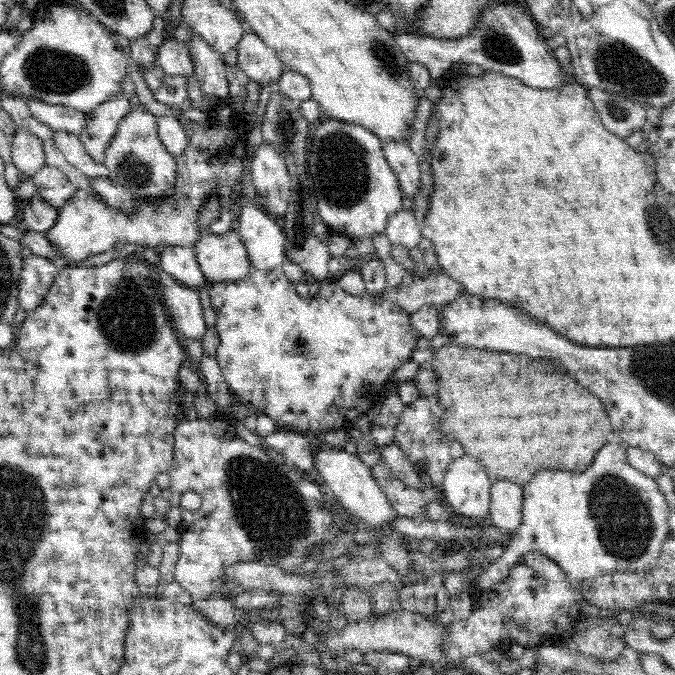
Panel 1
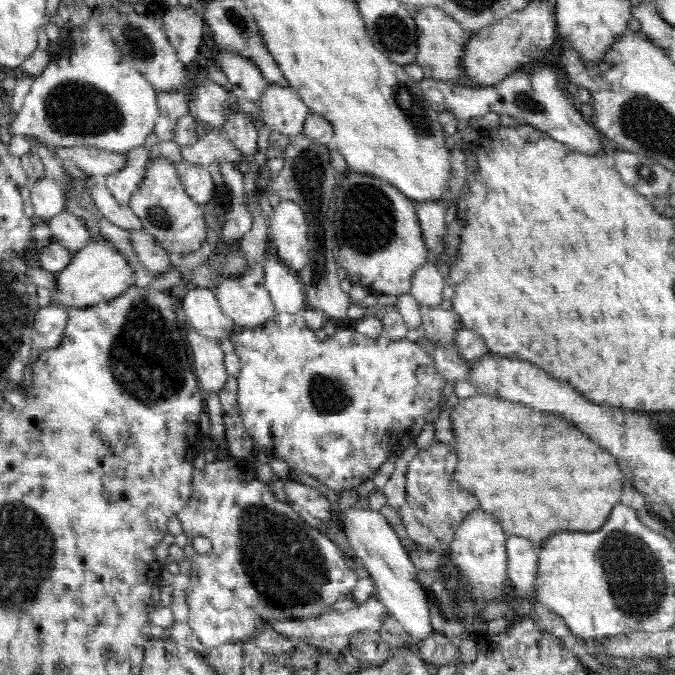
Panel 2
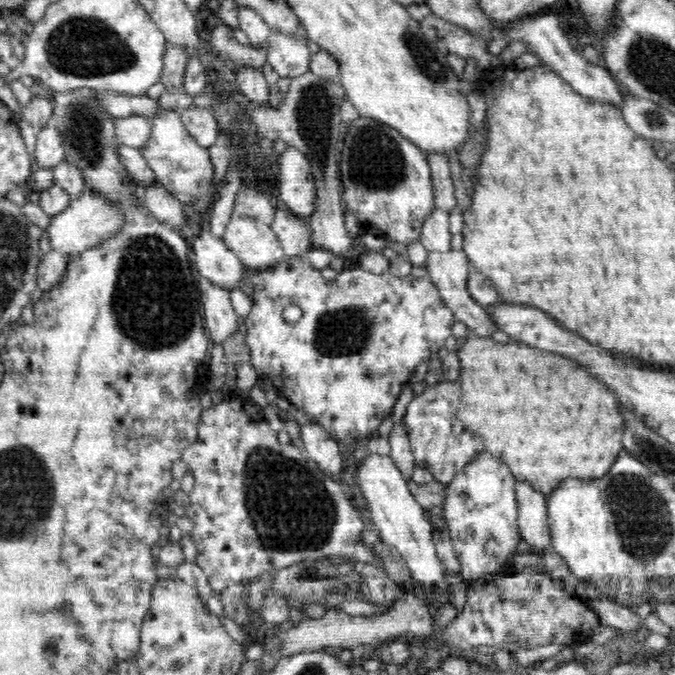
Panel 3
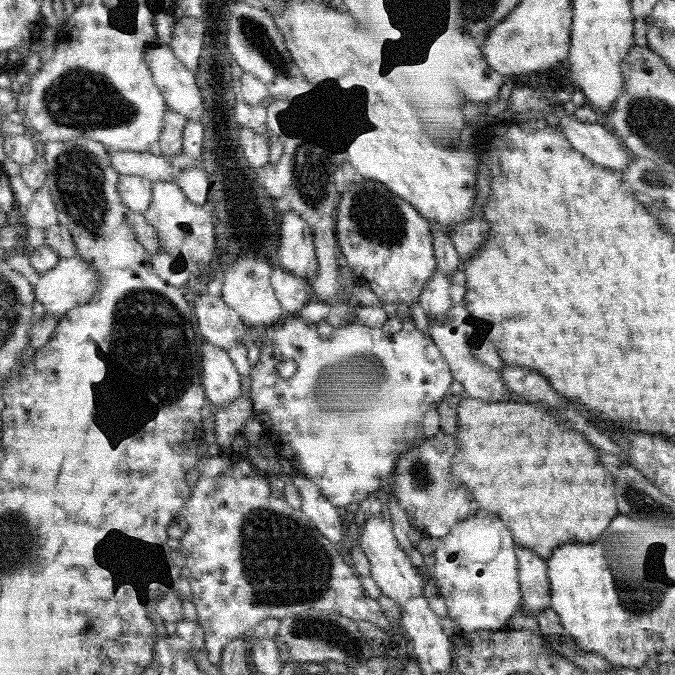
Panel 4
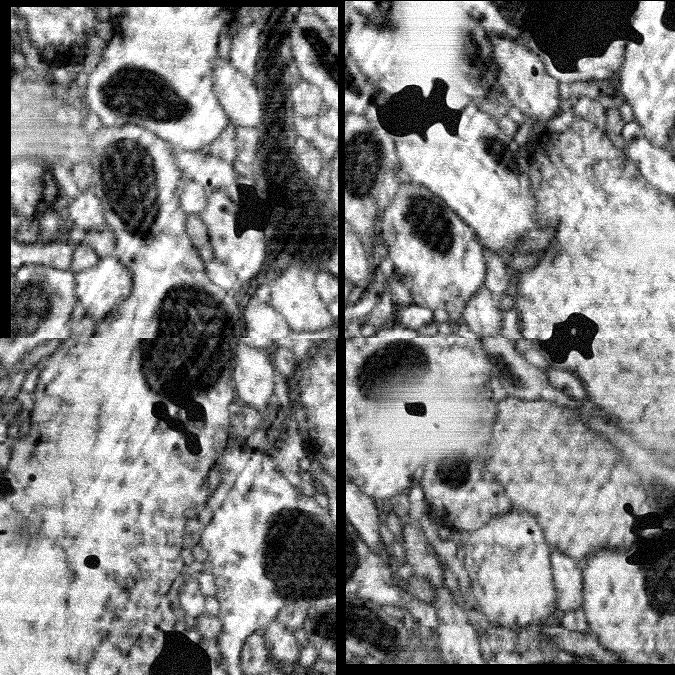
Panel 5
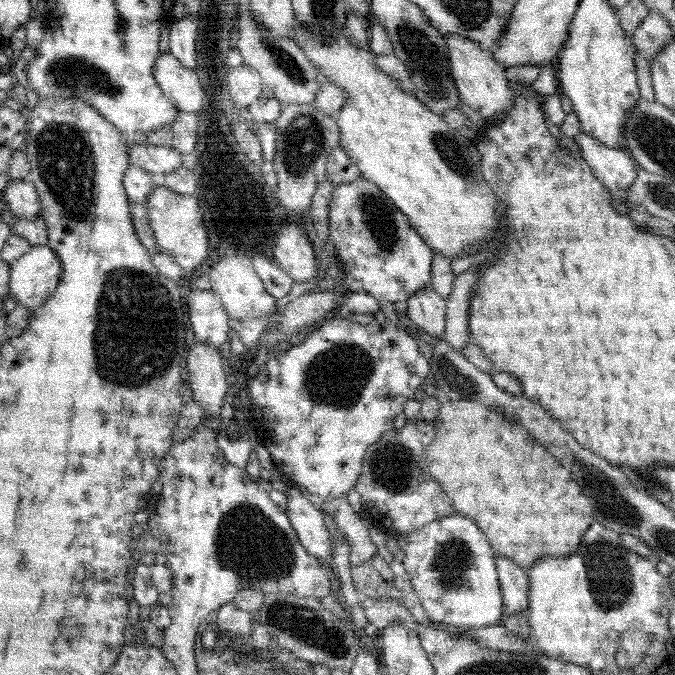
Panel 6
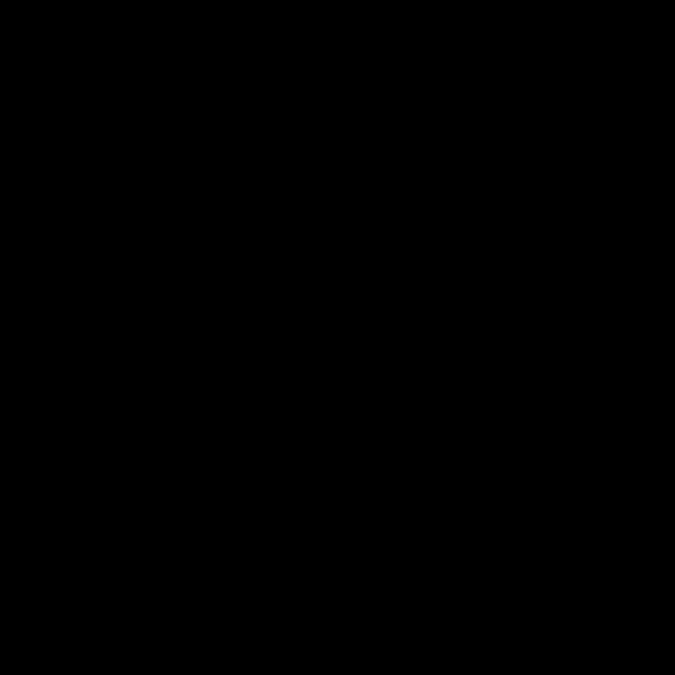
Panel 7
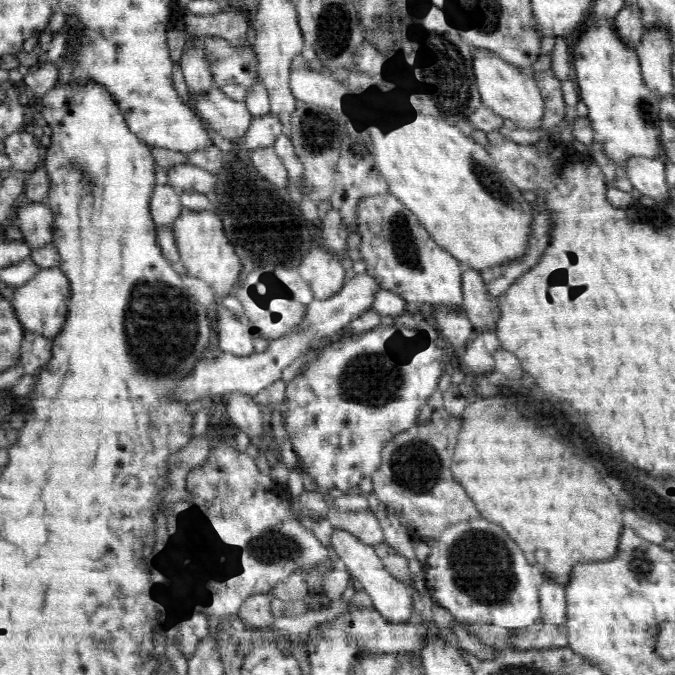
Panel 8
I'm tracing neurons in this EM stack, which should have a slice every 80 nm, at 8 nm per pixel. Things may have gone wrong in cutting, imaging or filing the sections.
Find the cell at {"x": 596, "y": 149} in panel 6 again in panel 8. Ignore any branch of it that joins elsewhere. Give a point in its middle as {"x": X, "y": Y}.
{"x": 647, "y": 175}

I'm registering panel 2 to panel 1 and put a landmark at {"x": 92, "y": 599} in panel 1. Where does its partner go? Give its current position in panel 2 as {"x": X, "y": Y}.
{"x": 101, "y": 642}

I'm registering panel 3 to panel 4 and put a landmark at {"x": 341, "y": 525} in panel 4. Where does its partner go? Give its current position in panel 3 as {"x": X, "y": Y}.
{"x": 346, "y": 467}

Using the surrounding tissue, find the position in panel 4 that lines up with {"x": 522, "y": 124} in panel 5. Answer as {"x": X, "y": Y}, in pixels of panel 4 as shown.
{"x": 473, "y": 116}

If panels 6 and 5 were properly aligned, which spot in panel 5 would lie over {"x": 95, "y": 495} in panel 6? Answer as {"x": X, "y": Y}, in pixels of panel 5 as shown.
{"x": 144, "y": 502}

